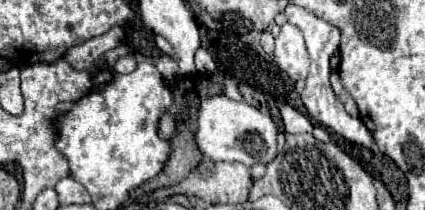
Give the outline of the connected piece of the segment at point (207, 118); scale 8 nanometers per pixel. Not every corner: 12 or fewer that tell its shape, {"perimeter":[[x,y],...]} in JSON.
{"perimeter":[[226,96],[202,100],[196,144],[214,162],[270,164],[268,112]]}

